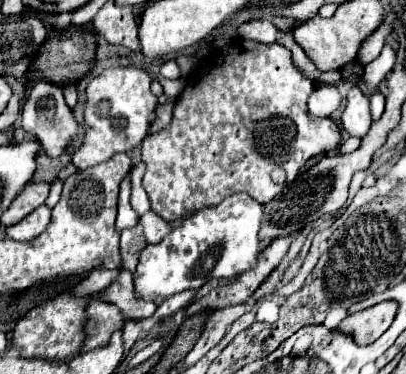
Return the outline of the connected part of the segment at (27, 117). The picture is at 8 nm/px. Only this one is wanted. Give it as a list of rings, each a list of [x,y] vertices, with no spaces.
[[[36,81],[26,95],[24,101],[24,109],[22,109],[22,129],[36,137],[36,141],[42,145],[42,149],[46,151],[48,157],[60,157],[68,145],[68,141],[76,135],[78,131],[78,123],[72,117],[70,107],[64,101],[62,95],[62,87],[50,81]]]

